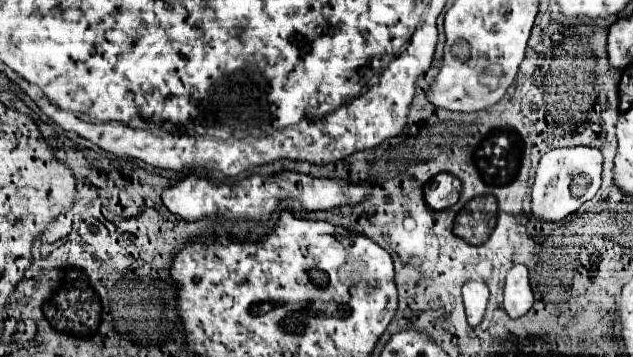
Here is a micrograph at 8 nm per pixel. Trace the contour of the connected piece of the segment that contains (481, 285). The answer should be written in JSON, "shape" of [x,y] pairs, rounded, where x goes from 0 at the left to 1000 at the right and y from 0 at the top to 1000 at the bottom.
{"shape":[[[763,784],[738,790],[731,801],[731,840],[735,840],[735,874],[738,874],[738,902],[744,913],[754,913],[763,896],[766,857],[773,835],[773,807]]]}

